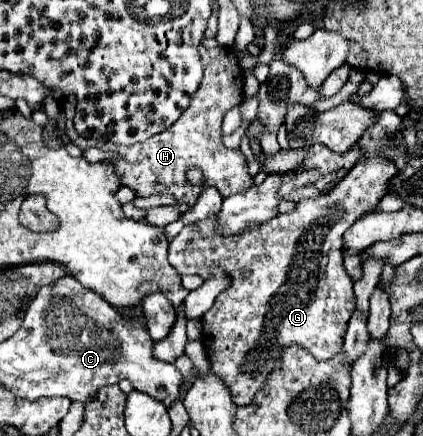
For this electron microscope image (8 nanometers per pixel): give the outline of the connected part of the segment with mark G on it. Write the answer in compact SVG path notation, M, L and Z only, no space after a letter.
M384 110L378 116L376 126L372 126L358 142L358 146L364 150L362 160L330 194L304 200L292 212L278 214L264 224L250 226L250 230L246 228L232 236L218 234L218 218L212 214L196 224L184 226L182 232L170 242L168 258L180 274L198 274L206 278L206 268L222 266L228 268L232 276L232 286L216 298L214 306L202 318L202 344L212 364L212 372L224 380L234 404L246 406L252 402L252 396L266 384L278 354L282 354L288 344L296 342L304 346L316 360L334 358L342 350L346 326L356 308L352 280L342 266L342 236L364 212L372 212L390 192L390 180L398 174L398 168L390 164L390 160L384 160L378 148L386 142L388 134L398 130L400 122L400 116L390 110Z

